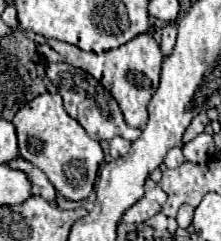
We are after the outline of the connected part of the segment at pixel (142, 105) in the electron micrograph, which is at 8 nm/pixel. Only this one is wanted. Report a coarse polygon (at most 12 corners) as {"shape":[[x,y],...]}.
{"shape":[[152,33],[110,53],[48,39],[66,63],[90,73],[144,127],[163,55]]}

